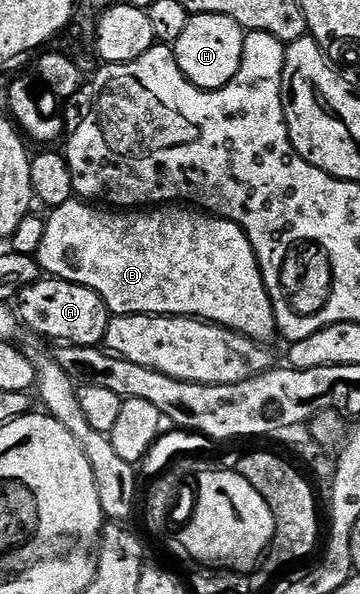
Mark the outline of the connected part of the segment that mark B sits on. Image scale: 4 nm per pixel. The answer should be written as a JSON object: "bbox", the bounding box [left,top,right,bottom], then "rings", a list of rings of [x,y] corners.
{"bbox":[35,198,278,342],"rings":[[[80,198],[67,201],[48,215],[43,242],[35,254],[42,273],[95,290],[112,315],[188,316],[230,328],[258,342],[269,342],[278,335],[275,310],[261,277],[257,255],[247,234],[235,222],[181,206],[130,212],[106,210]]]}

